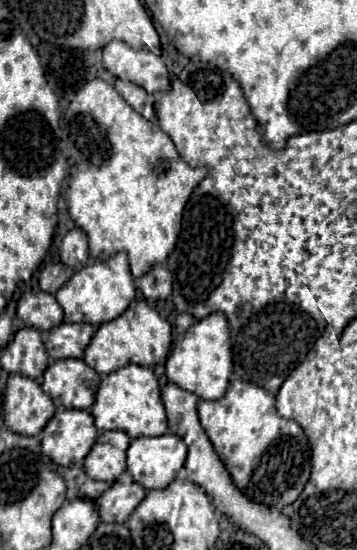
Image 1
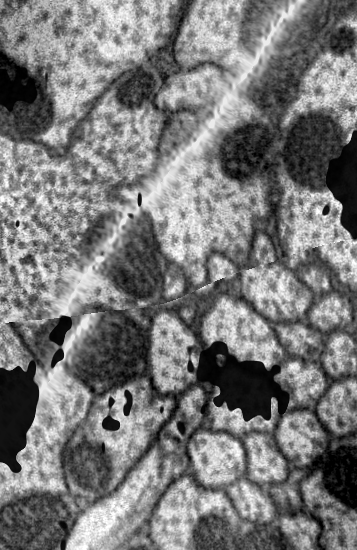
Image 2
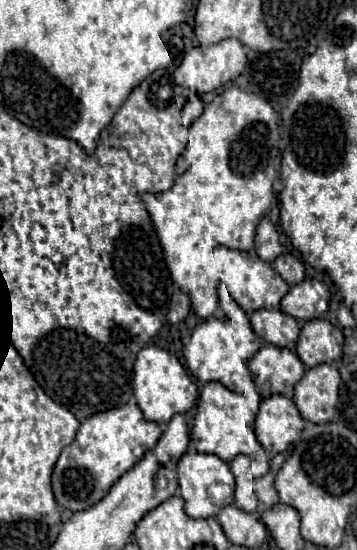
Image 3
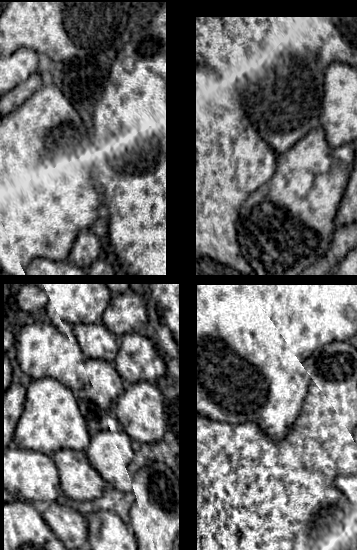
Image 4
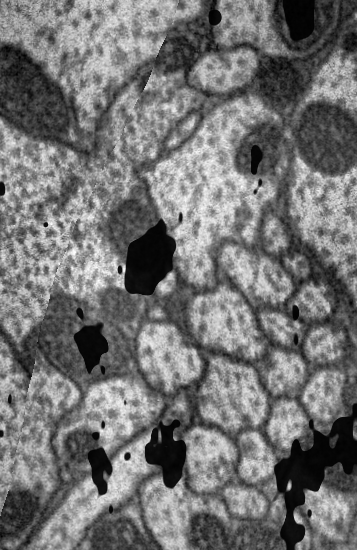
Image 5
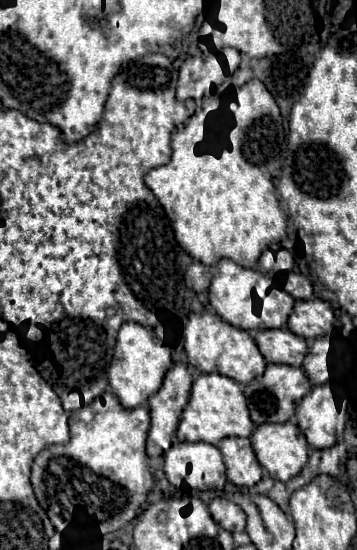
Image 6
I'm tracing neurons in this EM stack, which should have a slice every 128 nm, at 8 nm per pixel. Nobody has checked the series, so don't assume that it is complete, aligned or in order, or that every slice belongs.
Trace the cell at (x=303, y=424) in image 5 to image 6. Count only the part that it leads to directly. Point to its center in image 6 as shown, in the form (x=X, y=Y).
(x=283, y=452)

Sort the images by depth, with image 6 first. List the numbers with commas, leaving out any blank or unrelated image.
6, 4, 1, 2, 3, 5

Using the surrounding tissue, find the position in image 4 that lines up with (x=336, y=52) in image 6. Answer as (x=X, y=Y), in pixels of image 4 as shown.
(x=139, y=54)

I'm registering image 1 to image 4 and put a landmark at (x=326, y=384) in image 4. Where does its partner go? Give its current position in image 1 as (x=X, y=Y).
(x=216, y=104)

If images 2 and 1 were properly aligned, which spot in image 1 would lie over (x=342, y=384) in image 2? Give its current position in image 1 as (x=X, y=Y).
(x=26, y=381)

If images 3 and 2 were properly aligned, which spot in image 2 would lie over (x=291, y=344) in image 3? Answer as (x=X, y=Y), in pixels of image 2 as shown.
(x=316, y=357)

